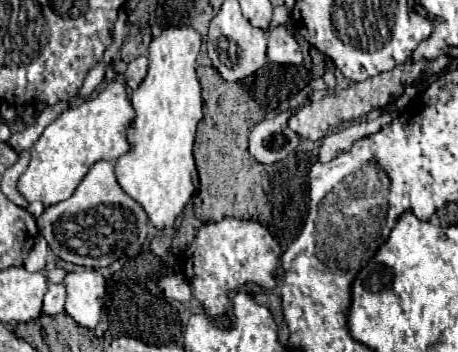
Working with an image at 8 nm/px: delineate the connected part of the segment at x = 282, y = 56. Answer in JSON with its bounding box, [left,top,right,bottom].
[267,26,303,66]

